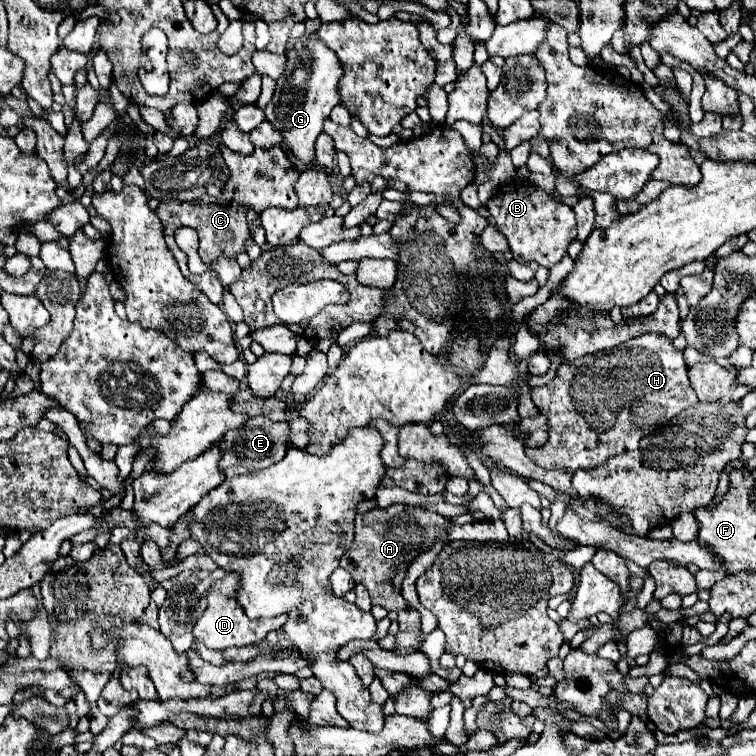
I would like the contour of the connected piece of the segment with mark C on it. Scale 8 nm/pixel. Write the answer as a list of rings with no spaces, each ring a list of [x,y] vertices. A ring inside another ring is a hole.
[[[221,146],[221,154],[223,154],[225,164],[229,164],[229,170],[231,170],[231,178],[225,184],[225,190],[223,190],[221,196],[215,196],[215,198],[213,196],[201,196],[199,200],[193,200],[193,202],[173,200],[173,202],[165,202],[157,210],[157,216],[161,218],[161,222],[165,226],[165,242],[167,242],[169,250],[173,252],[175,260],[179,262],[181,272],[191,282],[195,282],[207,294],[207,298],[213,304],[219,304],[223,300],[223,286],[221,286],[217,274],[213,270],[207,270],[201,276],[193,276],[189,272],[187,254],[181,248],[177,248],[177,244],[175,244],[177,228],[189,226],[189,228],[197,230],[197,234],[199,234],[199,256],[207,266],[211,262],[215,262],[221,254],[235,258],[237,252],[245,250],[245,242],[251,240],[251,230],[245,222],[245,208],[251,206],[257,212],[261,212],[269,206],[279,206],[279,208],[285,208],[285,210],[297,208],[297,196],[295,196],[293,186],[299,178],[297,168],[291,164],[289,156],[279,146],[275,146],[271,150],[259,150],[257,148],[253,154],[247,154],[247,156],[231,152],[229,148]]]

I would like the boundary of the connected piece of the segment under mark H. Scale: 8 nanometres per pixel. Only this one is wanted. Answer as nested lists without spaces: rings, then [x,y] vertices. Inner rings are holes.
[[[643,334],[611,350],[601,350],[581,360],[561,364],[555,380],[533,388],[531,398],[535,406],[547,416],[549,438],[541,448],[527,448],[527,456],[541,468],[549,470],[593,470],[615,454],[635,450],[641,438],[665,426],[673,416],[697,402],[697,396],[687,378],[687,364],[683,350],[675,348],[667,336]]]

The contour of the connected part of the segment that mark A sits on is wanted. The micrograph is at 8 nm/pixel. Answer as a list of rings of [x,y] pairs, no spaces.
[[[391,504],[389,508],[373,508],[365,514],[355,516],[355,540],[353,546],[347,550],[345,558],[351,564],[341,564],[357,584],[363,584],[369,590],[369,596],[373,604],[383,606],[385,610],[393,610],[399,614],[399,634],[395,636],[395,654],[411,654],[419,650],[423,642],[423,630],[421,630],[421,614],[407,604],[407,600],[401,596],[401,590],[395,590],[393,580],[395,576],[407,568],[407,562],[413,562],[419,554],[433,548],[433,544],[443,536],[447,536],[447,542],[453,540],[499,540],[505,542],[509,538],[503,520],[483,520],[483,522],[471,522],[471,524],[449,524],[447,518],[429,512],[421,506],[409,506],[409,504]]]

